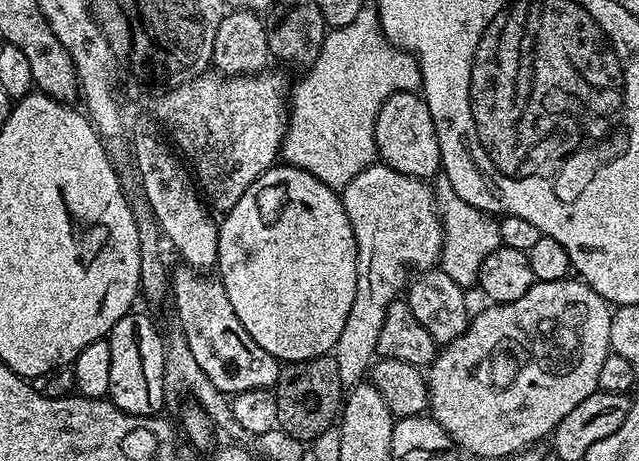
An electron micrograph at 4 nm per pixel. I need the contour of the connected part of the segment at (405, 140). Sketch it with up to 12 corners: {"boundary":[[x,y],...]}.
{"boundary":[[418,92],[388,97],[376,118],[377,159],[429,181],[442,159]]}

